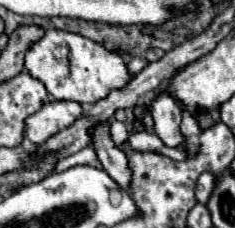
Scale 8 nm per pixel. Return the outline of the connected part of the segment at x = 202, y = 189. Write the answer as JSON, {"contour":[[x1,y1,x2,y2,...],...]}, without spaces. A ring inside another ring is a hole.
{"contour":[[203,172,197,180,197,188,195,188,195,196,201,204,205,204,213,192,213,186,215,186,215,174,211,172]]}

